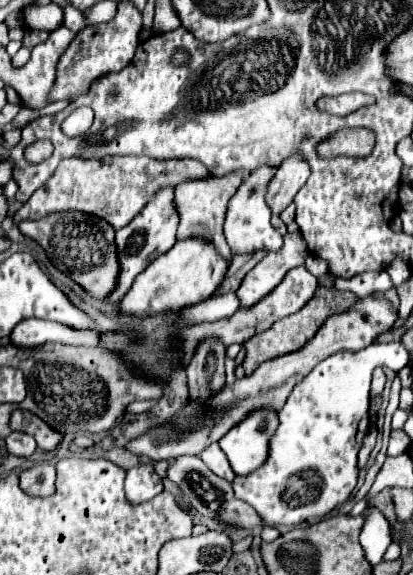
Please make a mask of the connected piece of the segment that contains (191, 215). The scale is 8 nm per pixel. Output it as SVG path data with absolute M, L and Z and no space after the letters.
M235 170L231 174L225 176L207 176L207 178L199 178L199 180L187 180L181 182L175 188L175 200L179 206L179 232L177 238L187 238L187 236L199 236L199 238L207 238L213 240L213 244L217 246L219 254L223 254L227 260L233 258L233 252L229 250L225 236L223 236L223 222L225 222L225 210L227 210L227 202L229 198L237 192L237 188L241 186L245 178L245 170Z

